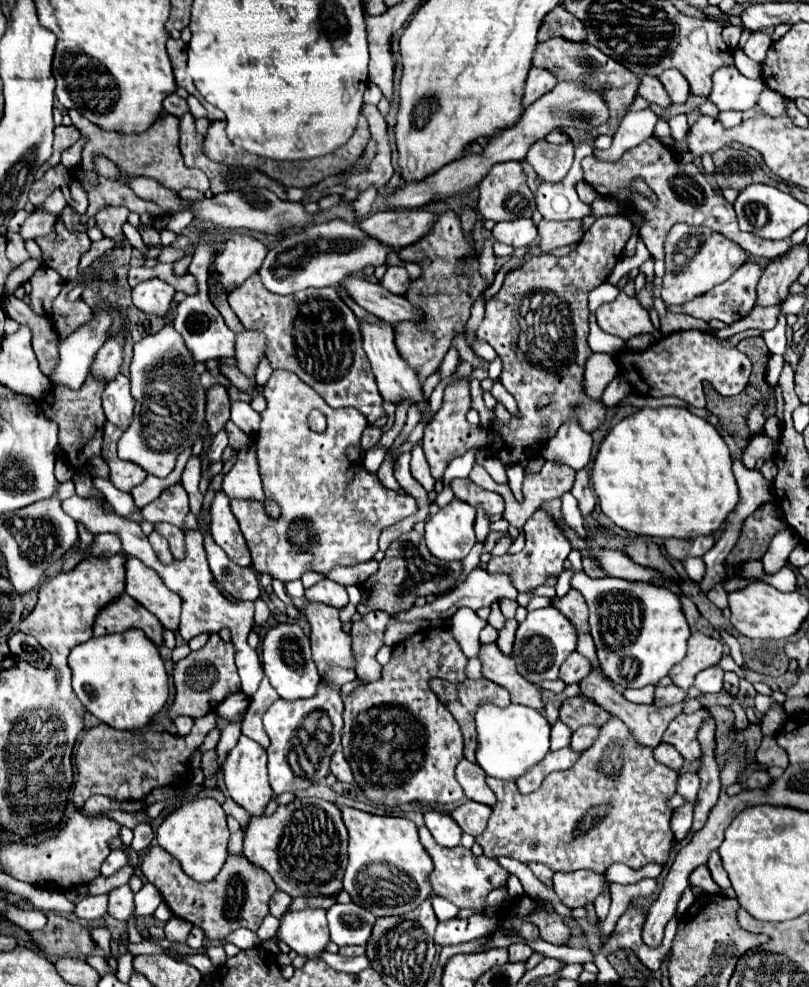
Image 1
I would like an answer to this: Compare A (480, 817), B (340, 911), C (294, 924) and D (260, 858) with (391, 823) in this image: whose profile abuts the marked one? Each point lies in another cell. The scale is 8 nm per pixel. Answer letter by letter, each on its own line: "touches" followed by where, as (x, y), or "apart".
A: apart
B: touches (365, 908)
C: apart
D: touches (347, 846)

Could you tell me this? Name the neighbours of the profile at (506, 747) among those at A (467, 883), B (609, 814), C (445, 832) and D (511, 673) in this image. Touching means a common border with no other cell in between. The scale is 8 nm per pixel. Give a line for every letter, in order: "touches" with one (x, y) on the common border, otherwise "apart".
A: apart
B: touches (500, 778)
C: apart
D: touches (527, 706)

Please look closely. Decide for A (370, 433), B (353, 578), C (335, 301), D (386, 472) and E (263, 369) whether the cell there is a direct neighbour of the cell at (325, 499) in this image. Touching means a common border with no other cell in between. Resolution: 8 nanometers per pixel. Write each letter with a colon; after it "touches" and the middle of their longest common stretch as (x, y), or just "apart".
A: touches (361, 435)
B: touches (349, 565)
C: touches (320, 395)
D: touches (384, 486)
E: touches (268, 379)

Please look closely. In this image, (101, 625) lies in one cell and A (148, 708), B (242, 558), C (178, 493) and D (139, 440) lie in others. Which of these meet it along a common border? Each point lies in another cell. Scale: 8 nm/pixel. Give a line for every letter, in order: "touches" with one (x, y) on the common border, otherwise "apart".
A: touches (128, 631)
B: apart
C: apart
D: apart

